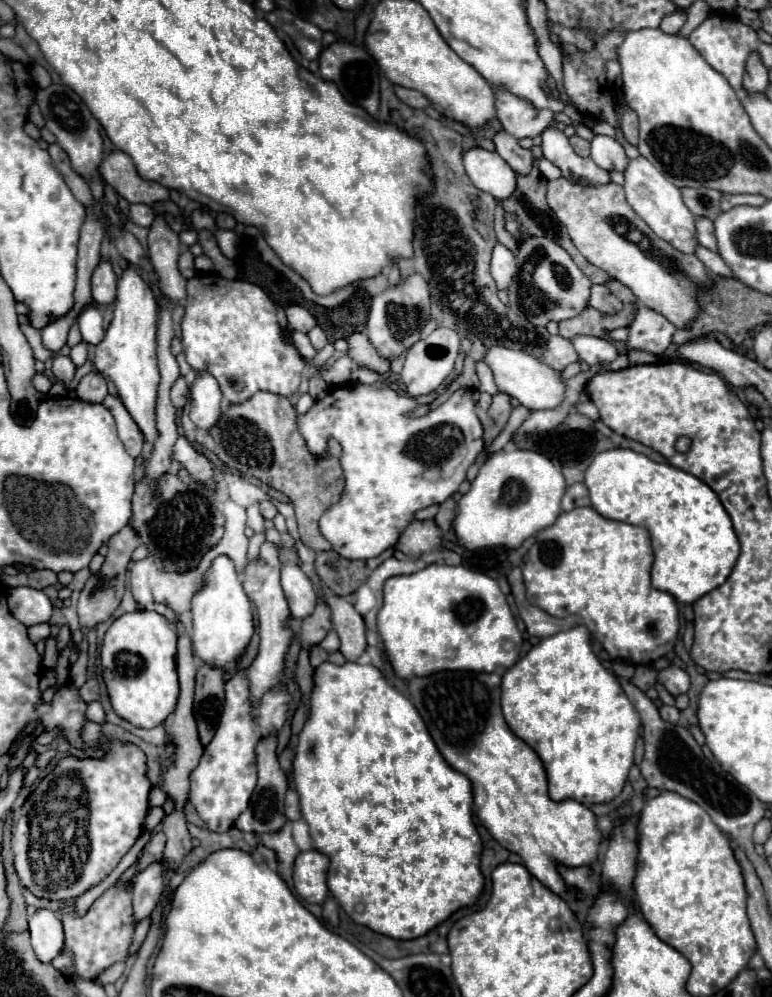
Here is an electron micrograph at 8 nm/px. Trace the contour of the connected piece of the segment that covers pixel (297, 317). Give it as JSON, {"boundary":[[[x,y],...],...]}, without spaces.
{"boundary":[[[298,304],[288,306],[284,312],[286,312],[286,318],[288,318],[288,328],[290,328],[290,330],[308,332],[308,330],[312,330],[312,328],[316,326],[314,316],[312,316],[306,308],[302,308],[302,306],[298,306]]]}

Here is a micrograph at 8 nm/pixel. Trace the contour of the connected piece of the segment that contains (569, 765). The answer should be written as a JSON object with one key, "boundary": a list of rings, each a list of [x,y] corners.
{"boundary":[[[576,626],[544,638],[502,676],[502,712],[510,730],[540,756],[548,774],[548,792],[552,800],[560,802],[572,798],[590,806],[610,802],[622,792],[634,764],[640,718],[616,676],[610,674],[592,652],[586,626]]]}

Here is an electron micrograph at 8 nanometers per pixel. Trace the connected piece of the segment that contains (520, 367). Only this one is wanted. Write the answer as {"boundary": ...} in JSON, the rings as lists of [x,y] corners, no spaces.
{"boundary":[[[492,346],[488,350],[484,362],[492,368],[498,390],[510,394],[512,398],[516,398],[528,410],[552,410],[552,408],[558,408],[564,402],[566,380],[562,378],[562,372],[554,370],[552,366],[546,366],[538,358],[534,358],[526,352],[508,350],[504,346]]]}

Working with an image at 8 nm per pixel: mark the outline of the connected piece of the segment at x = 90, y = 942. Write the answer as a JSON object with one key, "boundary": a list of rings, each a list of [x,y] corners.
{"boundary":[[[114,884],[110,886],[90,908],[86,914],[76,912],[74,900],[68,900],[58,910],[58,918],[64,926],[64,948],[72,956],[74,974],[72,978],[94,980],[102,970],[110,968],[116,962],[124,962],[130,952],[130,944],[134,938],[134,908],[132,908],[132,886]]]}

